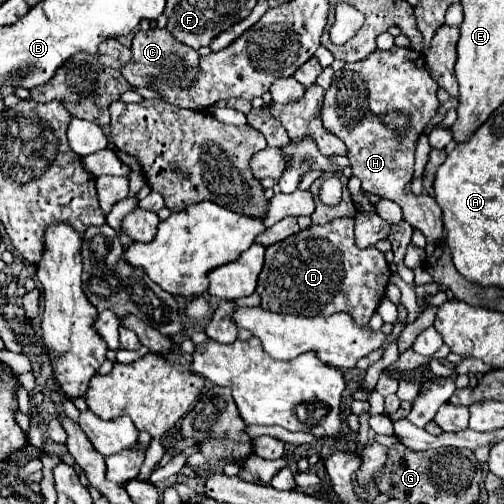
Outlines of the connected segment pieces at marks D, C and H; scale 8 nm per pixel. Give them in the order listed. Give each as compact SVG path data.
M334 219L326 225L312 225L300 233L266 247L266 263L258 277L256 293L262 297L260 307L272 313L318 317L344 311L352 315L358 325L368 325L372 313L376 311L380 299L384 297L390 279L390 267L376 247L358 249L354 243L354 219Z
M150 29L150 31L138 31L132 39L132 59L122 65L120 73L122 77L134 85L134 87L146 87L148 77L160 77L160 81L172 81L172 85L188 85L192 77L196 77L196 65L198 65L198 51L192 47L178 43L168 29Z
M392 47L336 71L322 105L322 125L346 143L352 175L362 181L364 191L398 203L404 221L420 229L428 243L442 241L442 211L432 197L414 195L406 191L406 185L414 175L416 141L438 111L436 89L422 53Z

